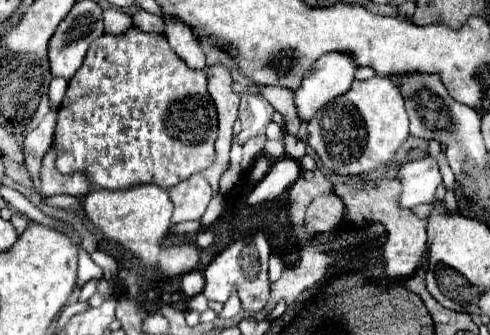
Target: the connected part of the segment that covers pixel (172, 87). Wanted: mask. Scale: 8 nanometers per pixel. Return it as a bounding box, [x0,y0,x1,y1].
[54,26,218,190]

